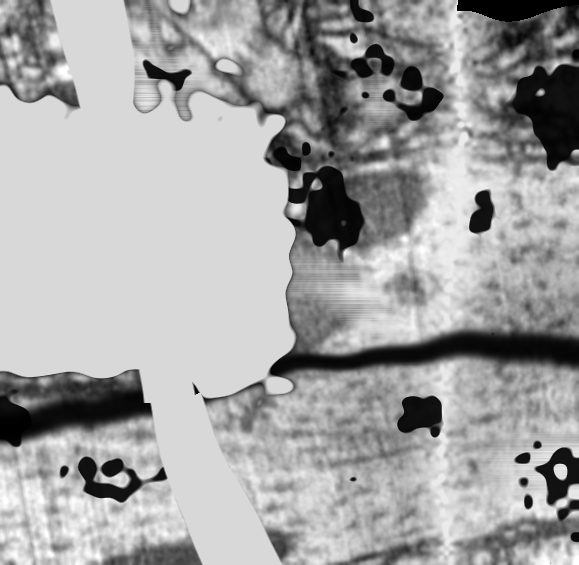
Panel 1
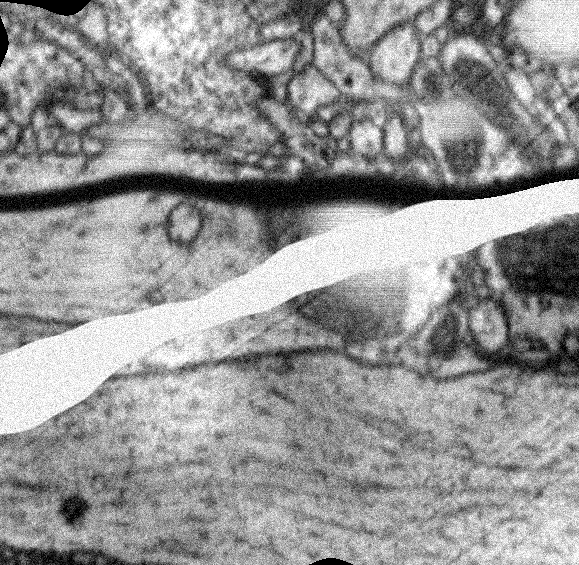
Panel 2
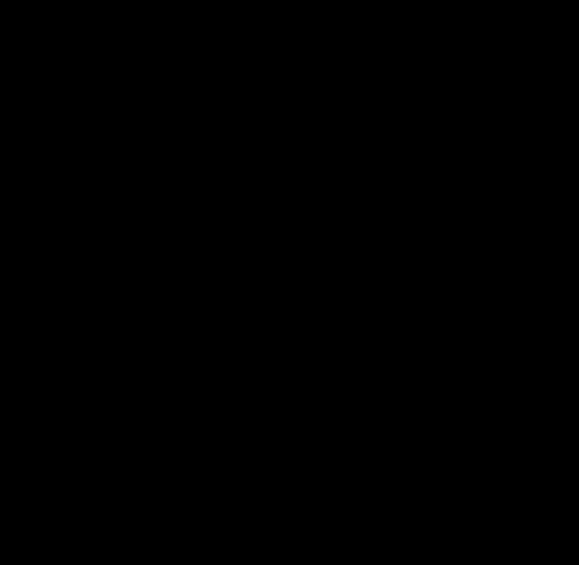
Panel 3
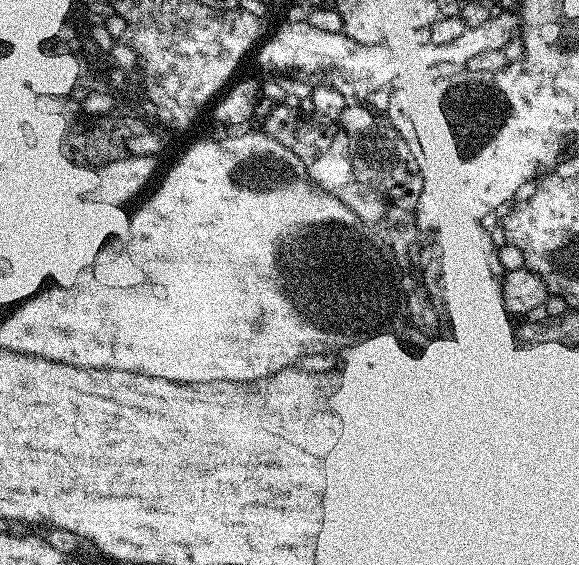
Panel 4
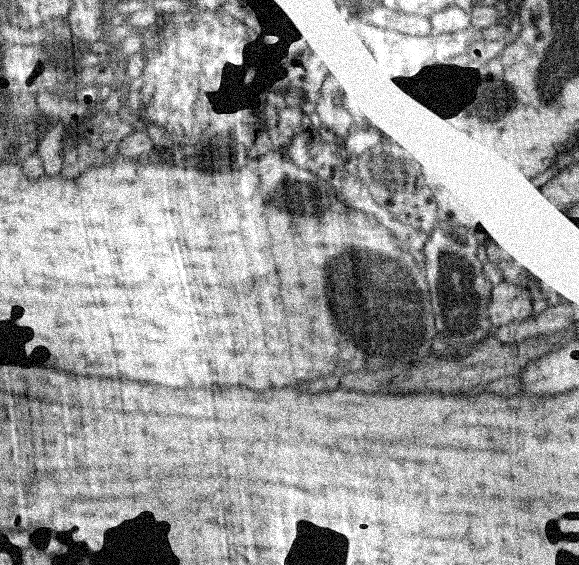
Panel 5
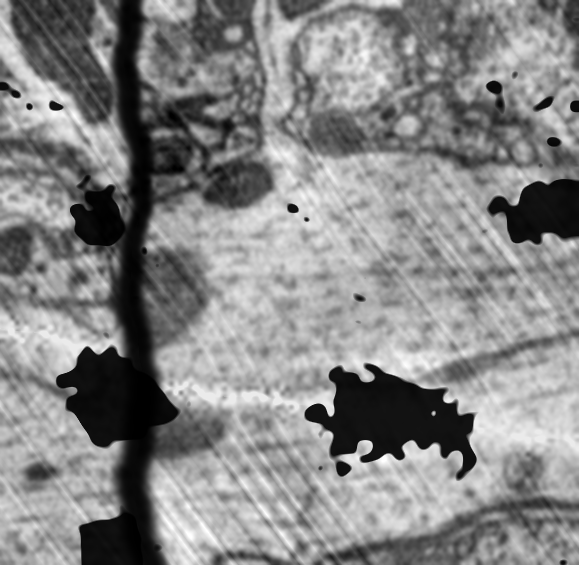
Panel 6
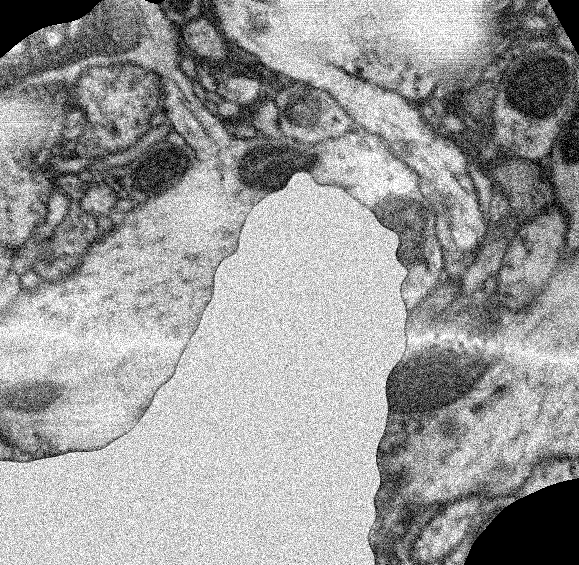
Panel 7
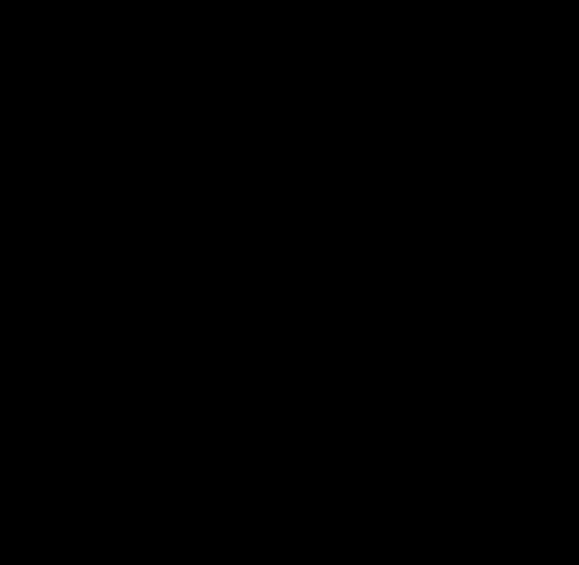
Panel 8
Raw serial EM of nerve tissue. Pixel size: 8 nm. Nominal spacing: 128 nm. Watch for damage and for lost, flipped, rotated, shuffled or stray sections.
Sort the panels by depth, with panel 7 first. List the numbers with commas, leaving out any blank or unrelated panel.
7, 6, 5, 4, 2, 1

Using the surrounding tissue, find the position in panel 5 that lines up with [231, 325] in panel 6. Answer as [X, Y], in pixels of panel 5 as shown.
[324, 333]

